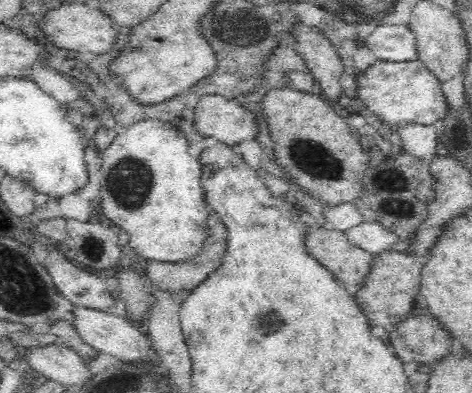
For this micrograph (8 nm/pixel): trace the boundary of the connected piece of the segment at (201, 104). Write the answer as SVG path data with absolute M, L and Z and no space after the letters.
M206 94L196 102L192 116L194 131L229 147L256 138L256 116L236 99Z

